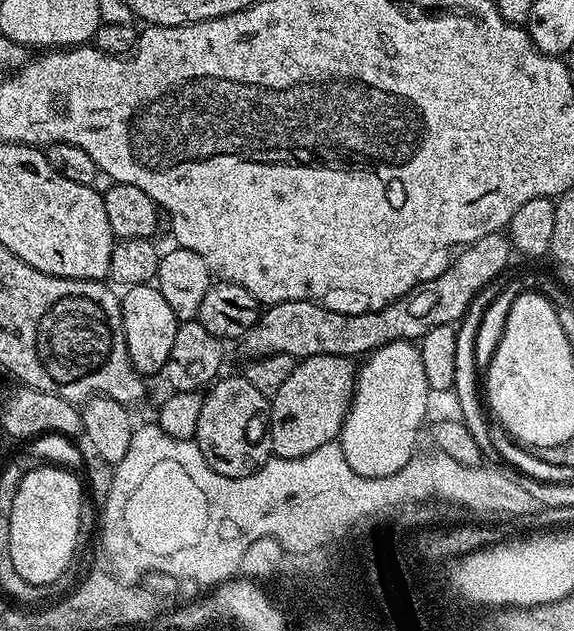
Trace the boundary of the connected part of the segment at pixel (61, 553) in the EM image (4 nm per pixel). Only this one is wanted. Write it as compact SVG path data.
M37 466L31 468L14 494L14 506L10 510L10 542L8 553L14 570L26 578L26 582L52 586L60 580L72 564L72 555L78 552L79 510L86 497L81 477L64 468Z

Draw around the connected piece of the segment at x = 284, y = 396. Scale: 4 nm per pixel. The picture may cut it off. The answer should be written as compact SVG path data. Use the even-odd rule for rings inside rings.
M308 356L297 361L294 373L270 400L268 419L273 455L304 457L318 450L318 446L333 443L352 405L357 375L357 365L347 356Z

